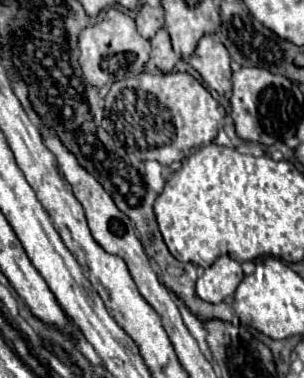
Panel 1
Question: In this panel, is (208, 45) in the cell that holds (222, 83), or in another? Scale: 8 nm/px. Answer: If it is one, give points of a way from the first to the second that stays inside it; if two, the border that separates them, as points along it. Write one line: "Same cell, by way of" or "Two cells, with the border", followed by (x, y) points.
Same cell, by way of (216, 64)

